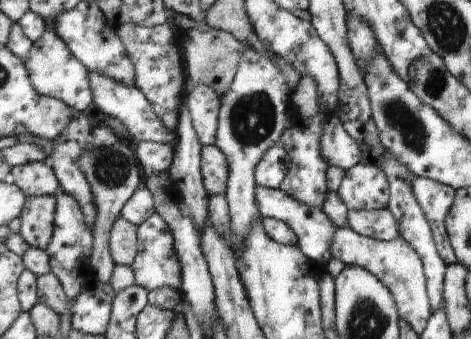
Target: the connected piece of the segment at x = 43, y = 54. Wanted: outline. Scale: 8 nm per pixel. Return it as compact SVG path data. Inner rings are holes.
M47 28L39 41L33 43L24 60L32 85L42 95L61 99L76 111L87 110L94 102L88 68L69 50L64 39Z

